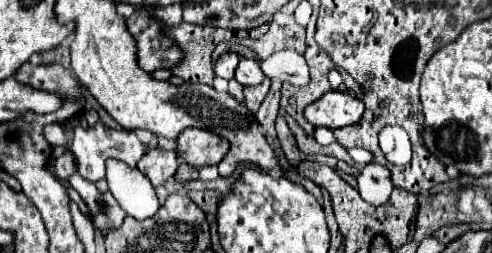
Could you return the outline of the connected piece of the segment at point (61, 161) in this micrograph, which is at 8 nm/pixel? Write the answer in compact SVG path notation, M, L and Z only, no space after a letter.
M68 152L68 154L60 156L60 158L56 158L54 160L54 170L56 170L56 176L60 180L68 182L68 178L76 172L76 160L74 160L74 156Z

